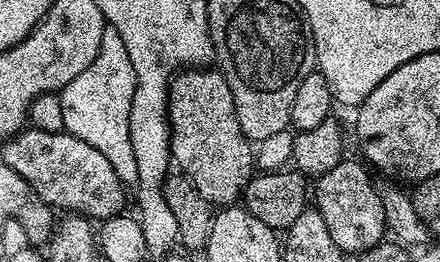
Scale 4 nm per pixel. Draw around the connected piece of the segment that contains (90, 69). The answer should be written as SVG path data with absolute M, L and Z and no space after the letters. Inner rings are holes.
M105 27L102 46L98 46L94 62L90 62L90 66L86 66L86 70L82 70L74 82L70 82L58 93L64 131L86 142L86 146L94 146L94 150L98 150L98 154L110 162L125 186L135 185L138 178L138 162L134 158L134 146L130 146L130 102L134 102L135 89L134 66L130 63L130 54L126 54L122 34Z

